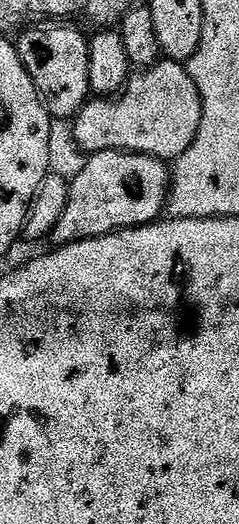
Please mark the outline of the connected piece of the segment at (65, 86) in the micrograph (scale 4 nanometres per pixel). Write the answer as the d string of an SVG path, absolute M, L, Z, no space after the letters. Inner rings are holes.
M56 24L53 30L28 30L19 35L20 59L34 80L34 88L40 93L44 107L53 119L75 119L80 109L88 105L92 94L90 84L89 39L72 24Z

